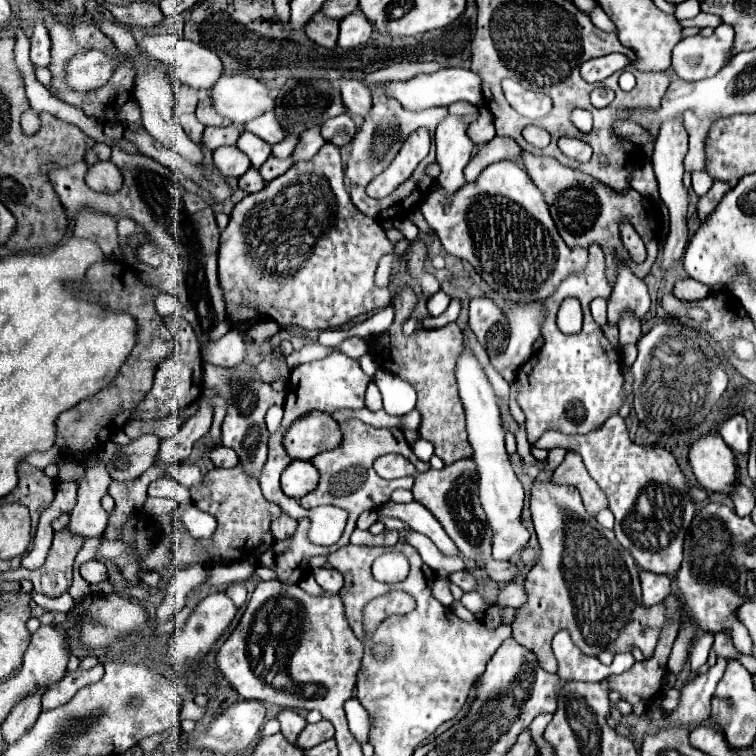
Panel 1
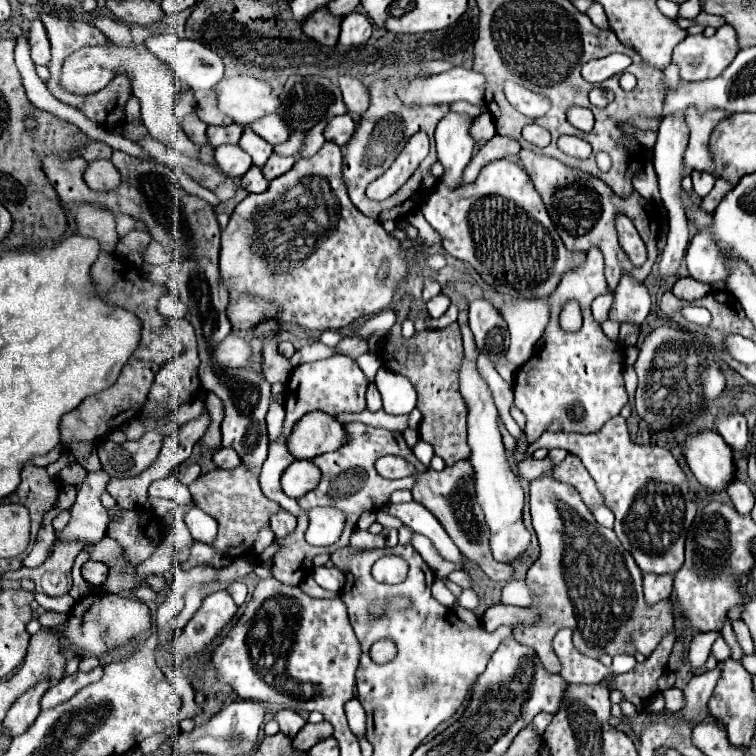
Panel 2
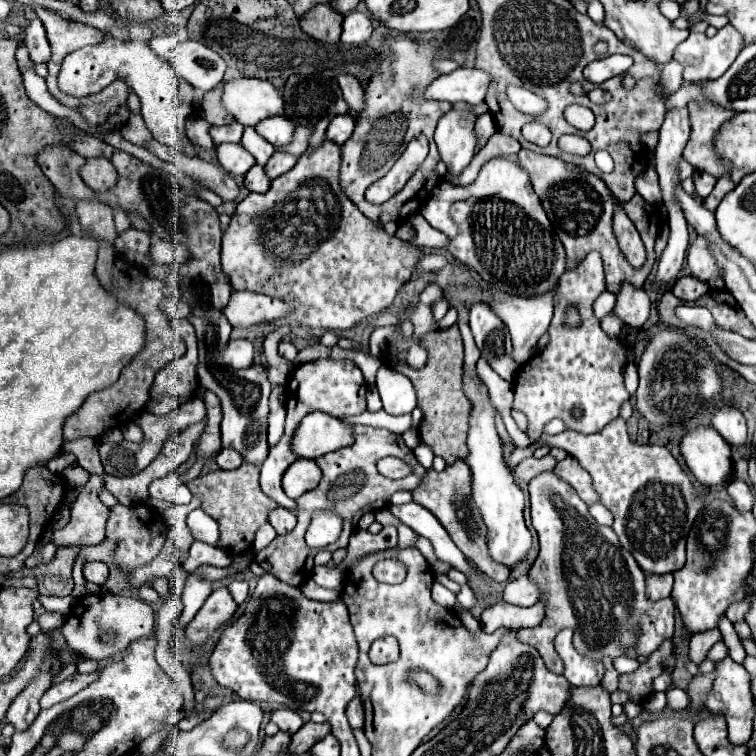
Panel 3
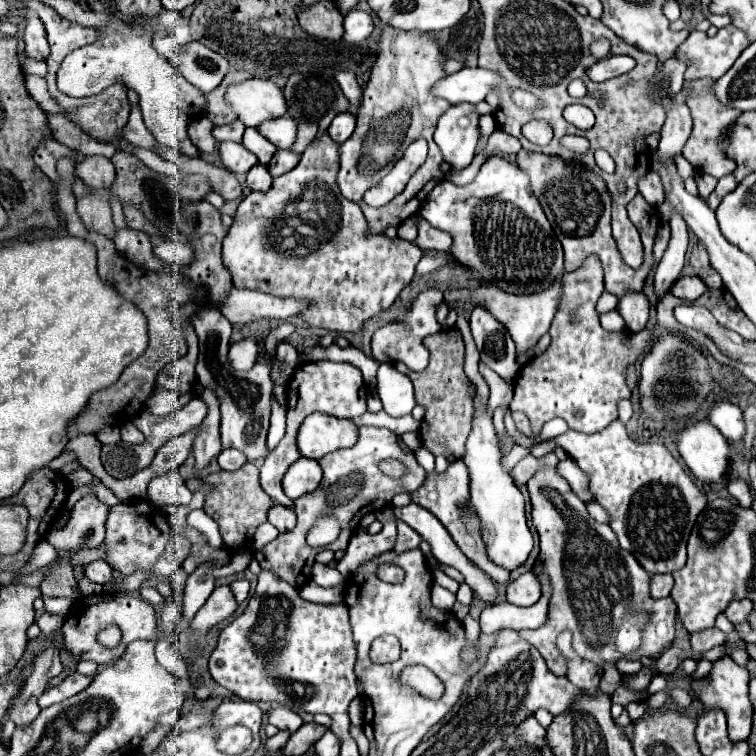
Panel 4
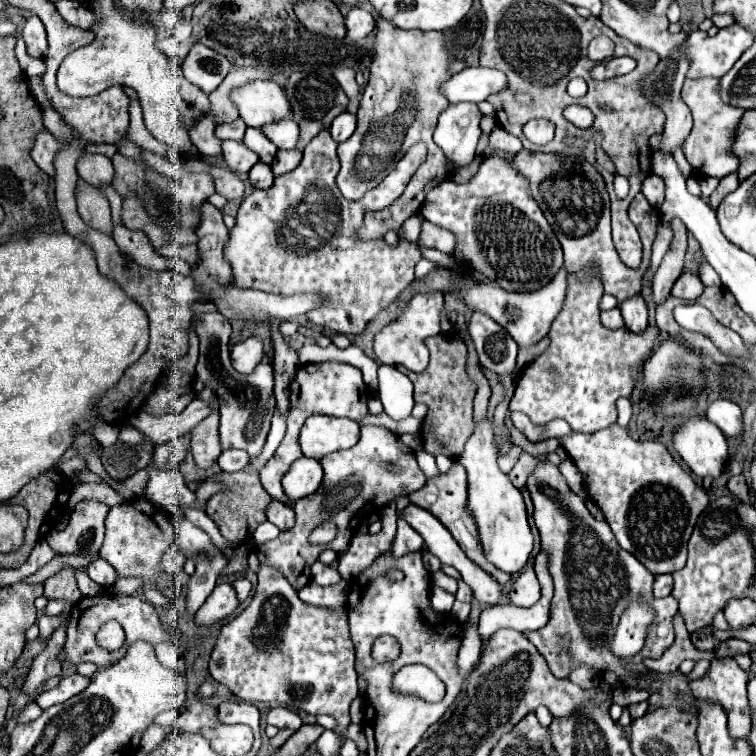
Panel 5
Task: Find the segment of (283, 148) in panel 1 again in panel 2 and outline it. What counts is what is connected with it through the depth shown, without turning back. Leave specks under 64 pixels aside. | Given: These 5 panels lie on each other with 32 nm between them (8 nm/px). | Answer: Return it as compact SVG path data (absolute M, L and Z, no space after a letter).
M292 132L292 136L284 144L276 144L274 146L274 154L280 154L280 156L296 156L298 150L300 150L302 140L304 140L304 134L302 132Z

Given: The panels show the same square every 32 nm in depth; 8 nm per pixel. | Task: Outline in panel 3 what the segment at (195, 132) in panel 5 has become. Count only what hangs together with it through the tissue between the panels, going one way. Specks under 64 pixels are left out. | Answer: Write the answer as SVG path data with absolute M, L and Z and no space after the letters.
M190 114L186 118L186 136L190 138L192 144L196 144L200 148L214 148L208 130L210 130L210 124L204 118L200 118L196 114Z

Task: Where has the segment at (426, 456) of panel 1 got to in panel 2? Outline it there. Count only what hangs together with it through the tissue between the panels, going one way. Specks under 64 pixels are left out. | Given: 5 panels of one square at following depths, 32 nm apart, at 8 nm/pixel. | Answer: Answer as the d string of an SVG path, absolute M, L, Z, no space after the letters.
M418 440L416 442L416 446L412 448L414 450L414 454L416 454L416 458L422 462L422 464L430 464L430 460L432 460L432 456L434 456L434 452L432 452L432 446L428 446L428 442L424 442L424 440Z

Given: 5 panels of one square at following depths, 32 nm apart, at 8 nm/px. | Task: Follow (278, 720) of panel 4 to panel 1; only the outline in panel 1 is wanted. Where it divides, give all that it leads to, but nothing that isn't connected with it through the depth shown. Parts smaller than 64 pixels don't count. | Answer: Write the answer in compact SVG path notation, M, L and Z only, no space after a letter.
M282 710L278 714L278 720L282 724L282 734L290 744L296 744L298 734L304 730L304 718L296 714L294 710Z

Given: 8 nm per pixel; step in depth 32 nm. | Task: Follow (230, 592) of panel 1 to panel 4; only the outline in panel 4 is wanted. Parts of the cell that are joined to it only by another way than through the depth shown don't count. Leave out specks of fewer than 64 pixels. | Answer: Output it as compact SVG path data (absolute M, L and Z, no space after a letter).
M234 580L234 582L230 584L230 588L232 588L232 594L236 596L236 602L238 602L238 604L242 604L242 602L248 598L248 590L250 590L248 580Z

